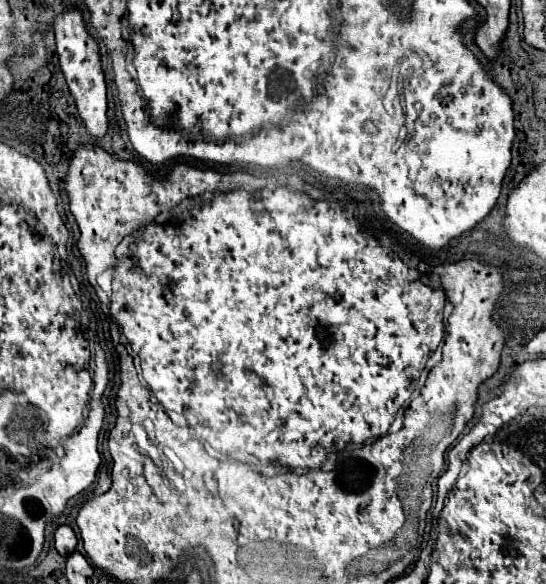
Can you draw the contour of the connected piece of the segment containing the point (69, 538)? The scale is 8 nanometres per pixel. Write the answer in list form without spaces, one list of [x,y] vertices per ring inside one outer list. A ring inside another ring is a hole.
[[[61,525],[55,531],[55,549],[63,555],[69,557],[77,547],[77,537],[69,525]]]

